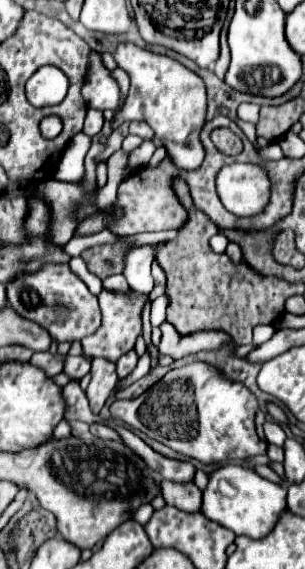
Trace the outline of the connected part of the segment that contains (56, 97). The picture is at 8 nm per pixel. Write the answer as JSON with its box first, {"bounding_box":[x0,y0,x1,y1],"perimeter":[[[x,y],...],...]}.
{"bounding_box":[27,65,67,108],"perimeter":[[[45,65],[27,81],[27,99],[37,108],[55,105],[63,101],[67,87],[67,77],[59,69]]]}

